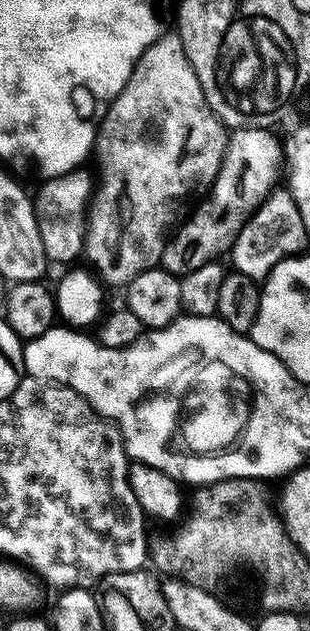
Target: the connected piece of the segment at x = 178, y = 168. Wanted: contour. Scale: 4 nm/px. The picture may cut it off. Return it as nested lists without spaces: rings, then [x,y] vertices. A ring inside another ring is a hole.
[[[176,33],[162,34],[144,51],[123,89],[114,97],[109,108],[105,110],[105,115],[97,129],[95,140],[95,159],[97,155],[97,175],[95,171],[95,186],[87,208],[87,218],[85,221],[85,243],[83,246],[83,259],[90,263],[88,266],[95,272],[96,278],[102,284],[110,283],[118,289],[124,288],[139,273],[150,271],[152,267],[158,266],[161,262],[161,254],[165,251],[165,244],[171,238],[171,232],[194,210],[195,204],[208,192],[221,168],[221,162],[225,156],[225,147],[229,144],[227,128],[220,119],[214,115],[213,110],[207,105],[203,89],[199,85],[199,77],[195,77],[195,69],[191,61],[187,61],[187,53],[183,53],[183,41]]]

